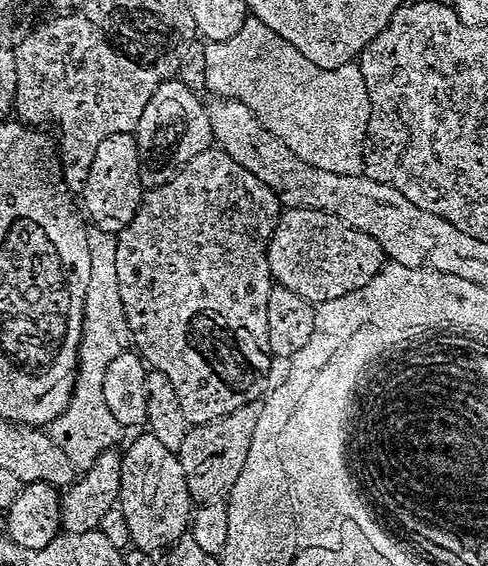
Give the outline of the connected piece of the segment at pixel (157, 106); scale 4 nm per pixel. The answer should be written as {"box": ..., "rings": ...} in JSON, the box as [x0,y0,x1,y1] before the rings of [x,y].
{"box":[137,77,215,172],"rings":[[[167,77],[155,90],[153,97],[149,97],[149,105],[145,105],[145,113],[137,124],[137,138],[140,152],[150,166],[152,163],[170,172],[184,167],[197,153],[212,146],[215,134],[211,128],[211,113],[205,103],[203,107],[195,90],[192,84],[184,83],[178,77]]]}

